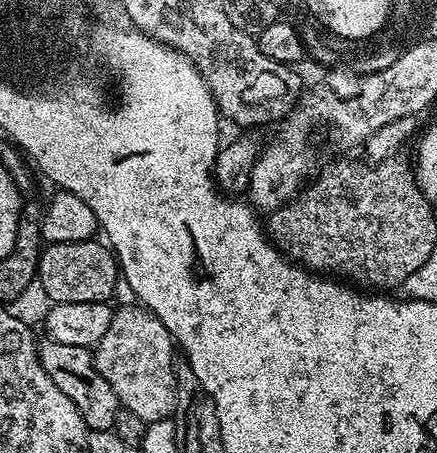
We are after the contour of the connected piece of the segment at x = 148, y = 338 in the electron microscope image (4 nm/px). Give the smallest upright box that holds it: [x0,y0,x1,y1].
[92,305,177,425]

